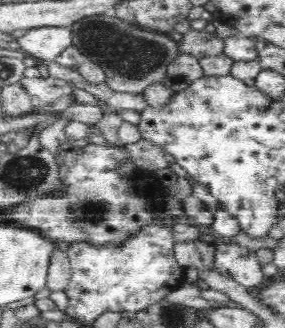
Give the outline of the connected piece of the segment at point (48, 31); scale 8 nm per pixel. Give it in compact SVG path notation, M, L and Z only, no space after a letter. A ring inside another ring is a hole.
M41 26L20 32L17 40L22 50L33 61L51 62L72 43L70 26Z

